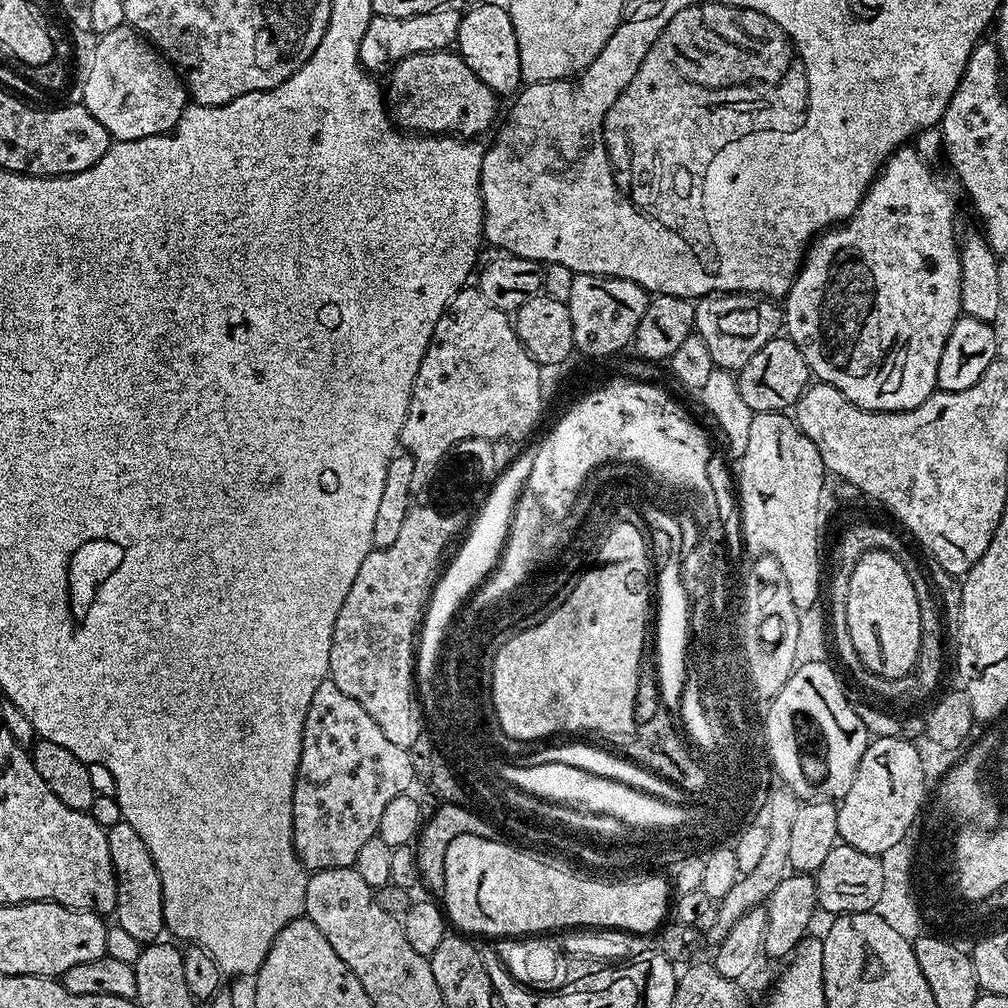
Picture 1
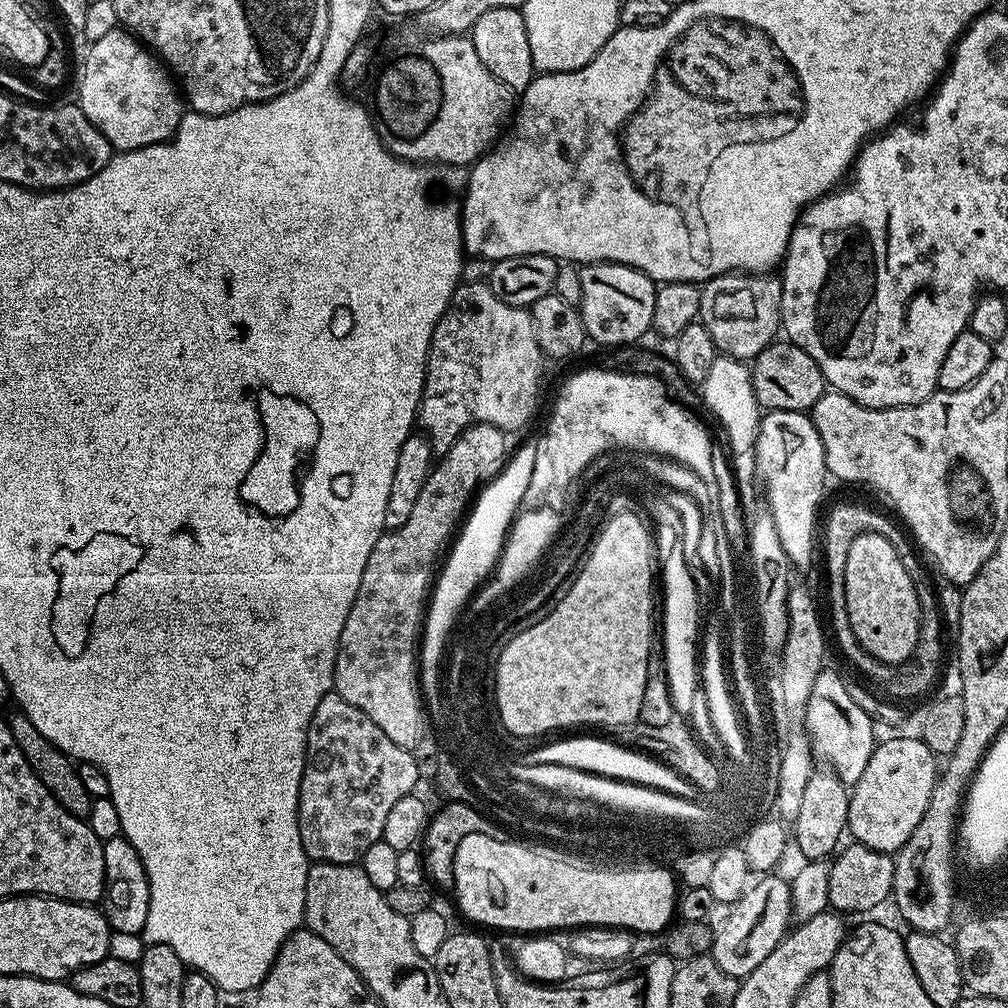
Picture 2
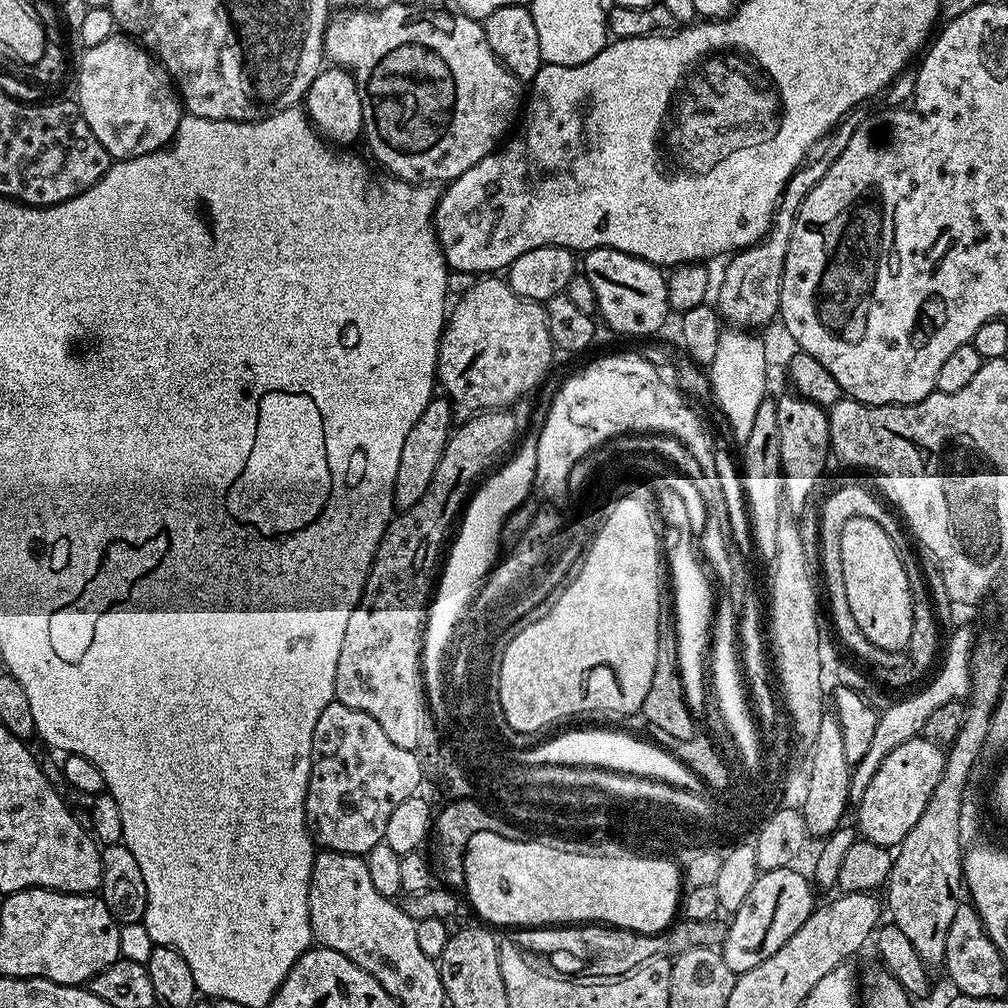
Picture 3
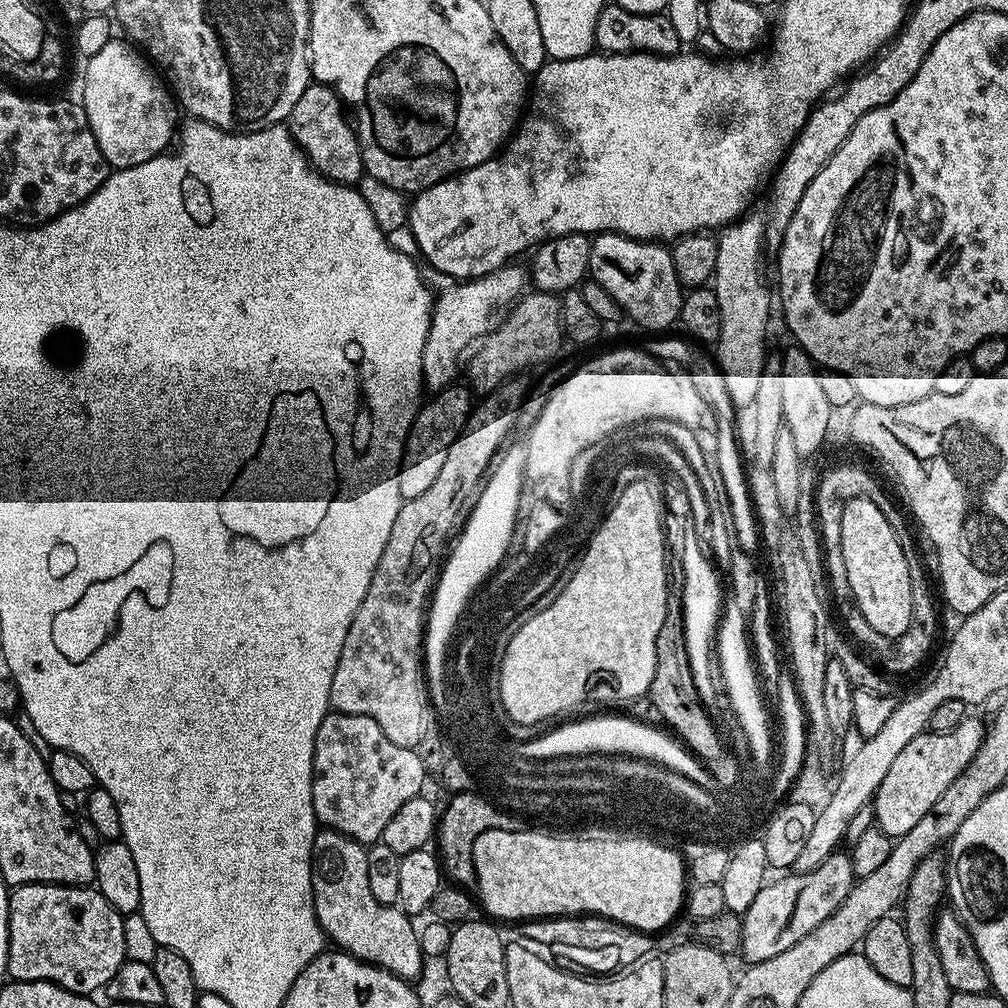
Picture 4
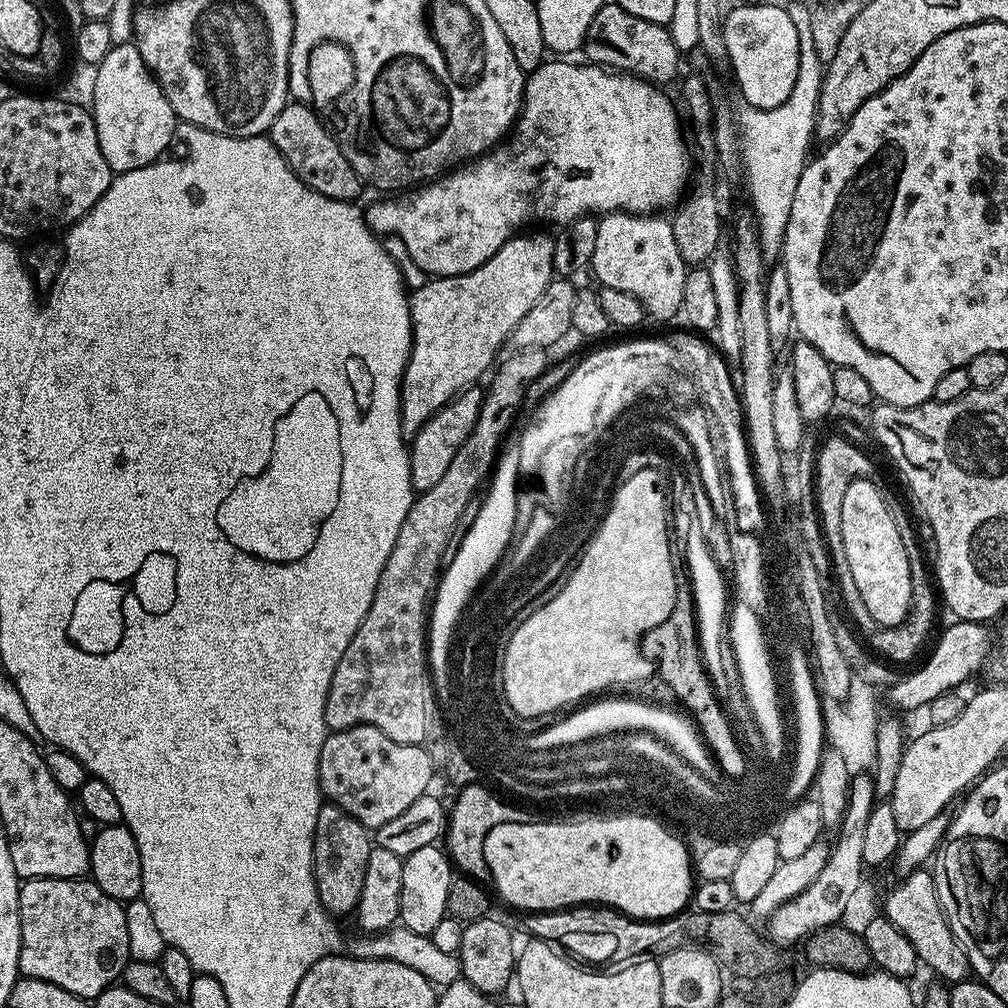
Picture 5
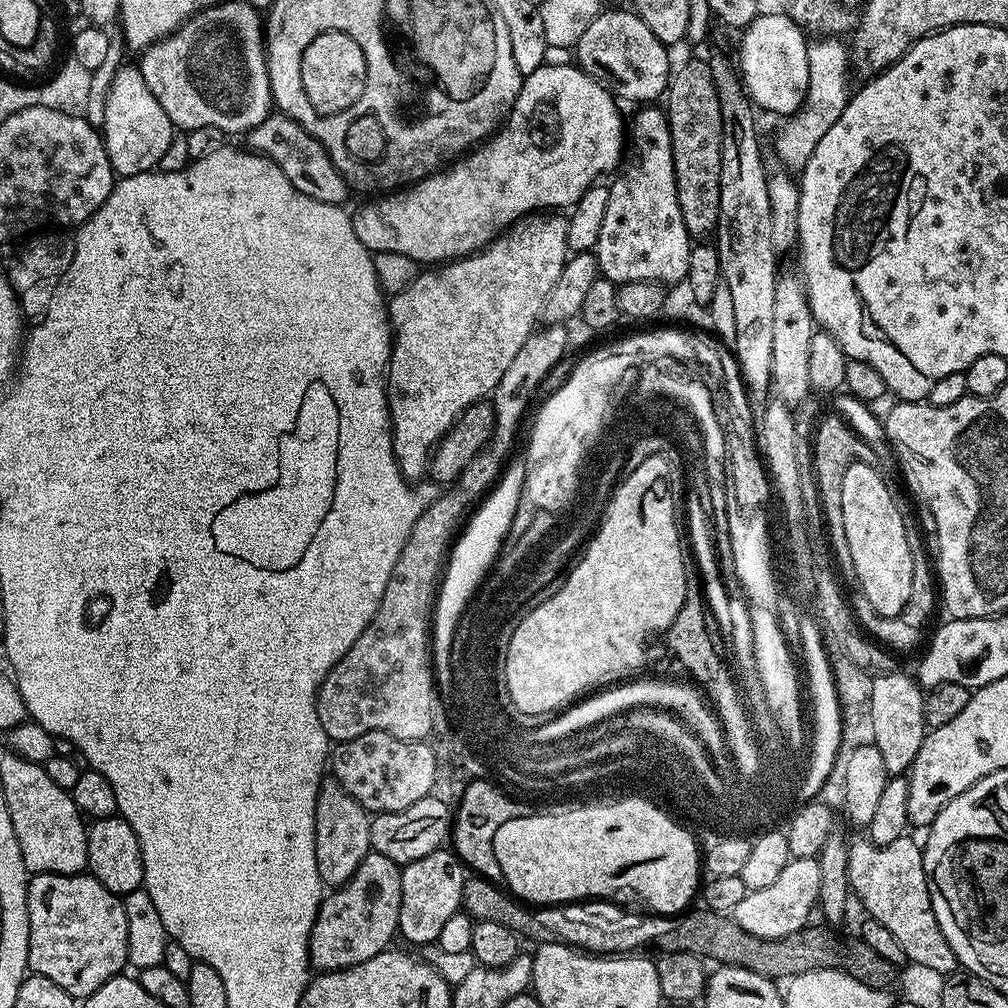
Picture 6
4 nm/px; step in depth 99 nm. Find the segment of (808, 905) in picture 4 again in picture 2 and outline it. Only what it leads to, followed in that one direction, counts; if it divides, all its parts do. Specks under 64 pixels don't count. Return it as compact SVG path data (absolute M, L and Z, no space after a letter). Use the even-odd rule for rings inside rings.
M766 874L759 877L756 881L744 892L742 898L737 900L731 907L731 912L728 920L715 931L712 939L712 951L710 953L712 960L718 963L726 974L736 979L744 979L749 976L758 965L762 964L763 959L774 950L774 946L778 944L787 935L791 920L792 920L792 891L791 883L776 876L777 874Z

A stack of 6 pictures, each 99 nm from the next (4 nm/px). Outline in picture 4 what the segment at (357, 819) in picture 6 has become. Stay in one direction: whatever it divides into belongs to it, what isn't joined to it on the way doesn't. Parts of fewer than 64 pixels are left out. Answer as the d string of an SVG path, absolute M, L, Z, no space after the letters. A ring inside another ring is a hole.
M332 828L317 831L312 847L312 893L314 910L325 937L337 949L385 968L390 974L416 982L426 957L420 949L420 933L413 917L403 908L380 904L370 890L370 866L366 866L368 848Z

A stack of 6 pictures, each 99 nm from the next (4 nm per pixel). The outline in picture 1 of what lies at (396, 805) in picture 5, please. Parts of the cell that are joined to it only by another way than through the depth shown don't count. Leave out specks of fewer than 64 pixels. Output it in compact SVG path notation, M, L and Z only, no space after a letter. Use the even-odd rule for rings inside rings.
M331 678L322 682L318 690L314 690L314 698L310 702L310 710L306 710L306 722L302 730L302 754L296 767L296 781L294 782L294 798L292 799L292 845L296 851L296 857L304 863L305 869L315 870L317 868L351 868L358 858L358 850L362 850L365 842L370 842L370 838L377 836L378 822L382 819L382 813L386 810L387 804L393 799L404 795L407 786L410 785L414 777L412 771L409 749L397 746L395 742L390 742L386 734L382 734L382 726L350 698L350 694L342 694L338 686L334 686Z

